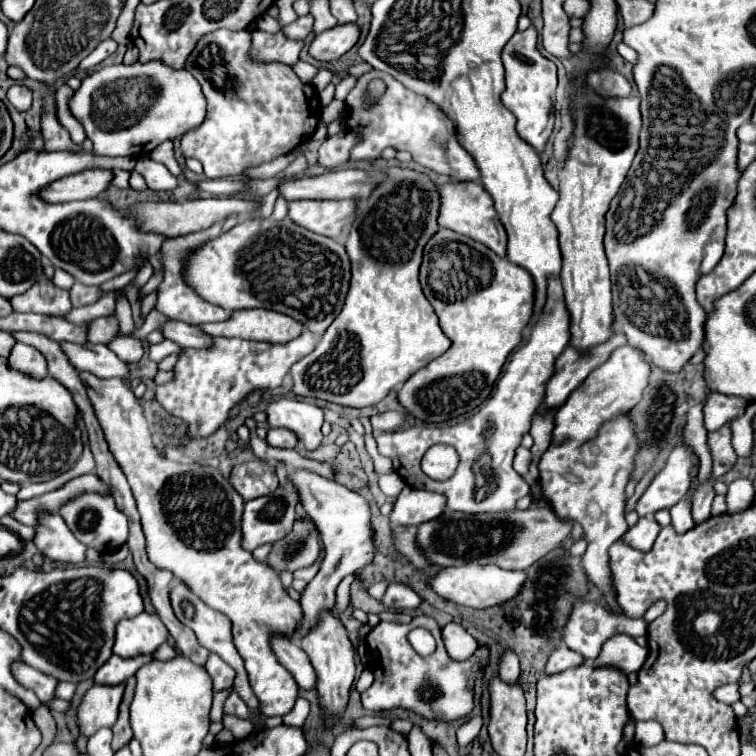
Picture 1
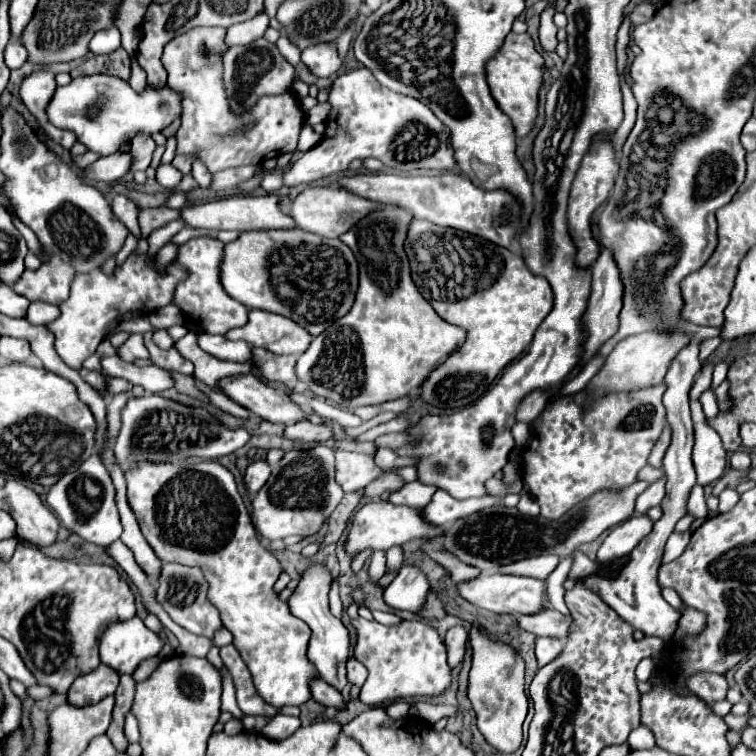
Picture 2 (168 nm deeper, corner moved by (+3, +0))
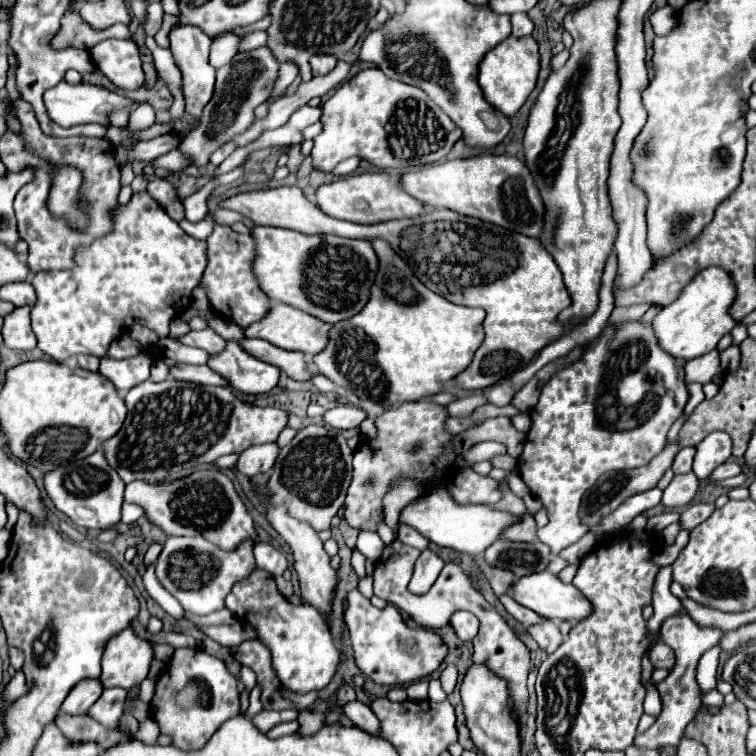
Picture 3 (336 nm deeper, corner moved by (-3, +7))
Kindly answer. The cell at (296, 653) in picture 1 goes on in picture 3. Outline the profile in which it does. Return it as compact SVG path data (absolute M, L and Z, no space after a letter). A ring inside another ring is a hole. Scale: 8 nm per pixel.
M352 700L352 702L346 702L342 706L342 712L356 724L360 726L364 732L370 732L370 734L380 734L380 722L378 718L374 716L374 712L362 704L360 700Z

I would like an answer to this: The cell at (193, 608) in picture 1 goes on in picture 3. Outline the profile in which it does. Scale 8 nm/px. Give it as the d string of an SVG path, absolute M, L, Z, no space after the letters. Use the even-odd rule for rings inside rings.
M202 536L196 538L174 538L164 542L164 550L156 562L156 576L160 584L182 604L186 612L196 616L208 616L224 608L224 598L232 584L254 570L256 562L252 556L252 544L244 542L234 552L224 552L210 544Z

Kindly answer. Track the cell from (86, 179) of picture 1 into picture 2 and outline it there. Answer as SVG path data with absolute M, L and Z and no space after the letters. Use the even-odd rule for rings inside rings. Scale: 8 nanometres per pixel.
M116 151L112 155L100 157L90 167L86 167L84 177L92 179L92 181L98 181L98 183L114 183L130 171L132 163L134 163L134 157L130 153Z

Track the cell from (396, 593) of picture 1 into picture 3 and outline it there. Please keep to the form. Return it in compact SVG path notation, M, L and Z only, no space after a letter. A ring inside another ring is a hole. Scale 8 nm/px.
M424 550L420 554L420 558L414 564L414 572L408 584L408 590L412 594L424 594L430 590L430 586L434 584L434 580L438 578L440 570L444 568L444 562L430 550Z

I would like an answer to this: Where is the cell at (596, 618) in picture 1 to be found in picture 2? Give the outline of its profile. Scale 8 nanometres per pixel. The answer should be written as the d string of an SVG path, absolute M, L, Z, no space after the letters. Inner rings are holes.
M546 607L542 613L536 613L536 615L518 615L516 619L524 631L536 637L548 635L548 637L566 639L566 633L570 629L570 617L564 617L552 607Z

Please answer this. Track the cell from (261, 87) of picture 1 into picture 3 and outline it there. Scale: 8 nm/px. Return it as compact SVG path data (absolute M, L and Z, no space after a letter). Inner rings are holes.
M176 26L170 32L170 50L172 50L176 66L182 72L182 94L186 100L186 112L192 114L194 118L200 118L200 114L204 112L204 106L212 100L216 70L208 62L210 42L212 42L210 36L206 36L196 26Z

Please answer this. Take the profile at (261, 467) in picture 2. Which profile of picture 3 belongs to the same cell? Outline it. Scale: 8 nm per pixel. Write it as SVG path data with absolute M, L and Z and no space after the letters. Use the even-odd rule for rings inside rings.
M274 442L264 444L264 446L252 446L240 454L238 470L246 476L266 474L274 466L276 456L278 456L278 446Z

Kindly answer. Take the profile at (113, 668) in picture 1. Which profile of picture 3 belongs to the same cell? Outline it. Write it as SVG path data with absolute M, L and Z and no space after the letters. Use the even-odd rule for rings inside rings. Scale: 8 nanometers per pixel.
M84 678L84 682L76 684L68 698L62 702L60 712L64 714L86 714L86 710L100 698L102 682L98 678Z

